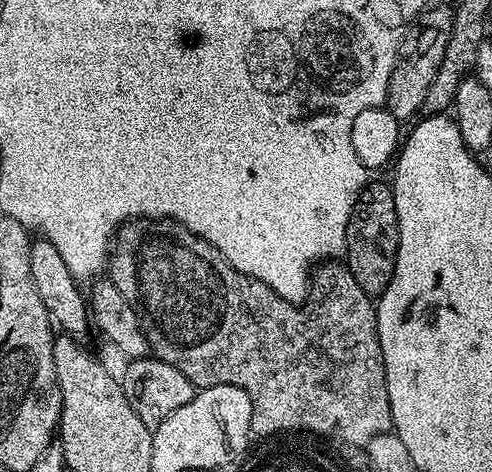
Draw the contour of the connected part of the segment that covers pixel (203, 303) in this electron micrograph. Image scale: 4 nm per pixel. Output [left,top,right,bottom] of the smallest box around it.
[107,219,393,437]

